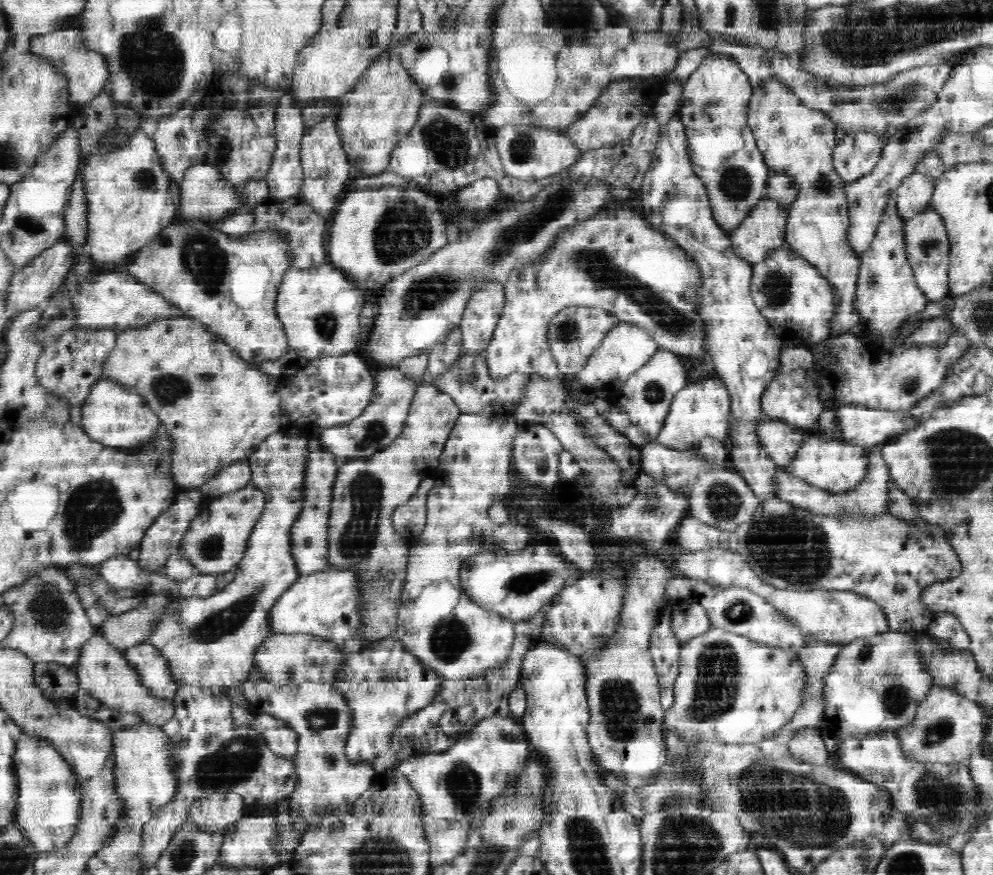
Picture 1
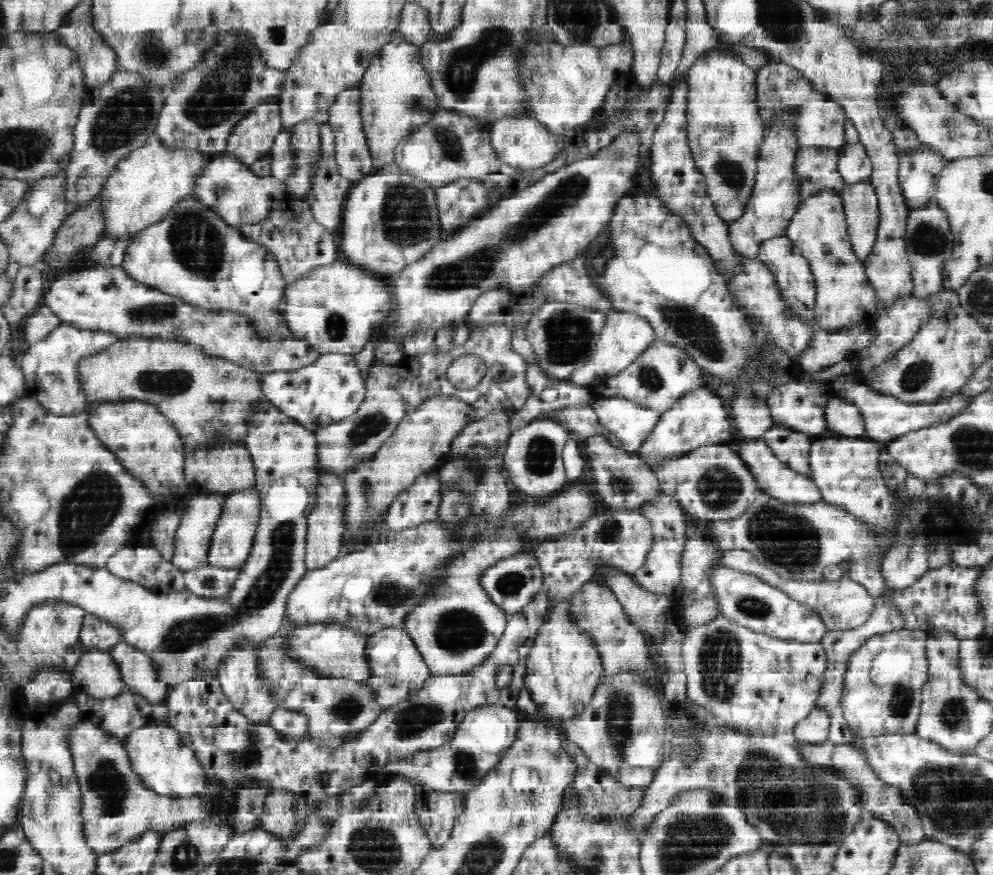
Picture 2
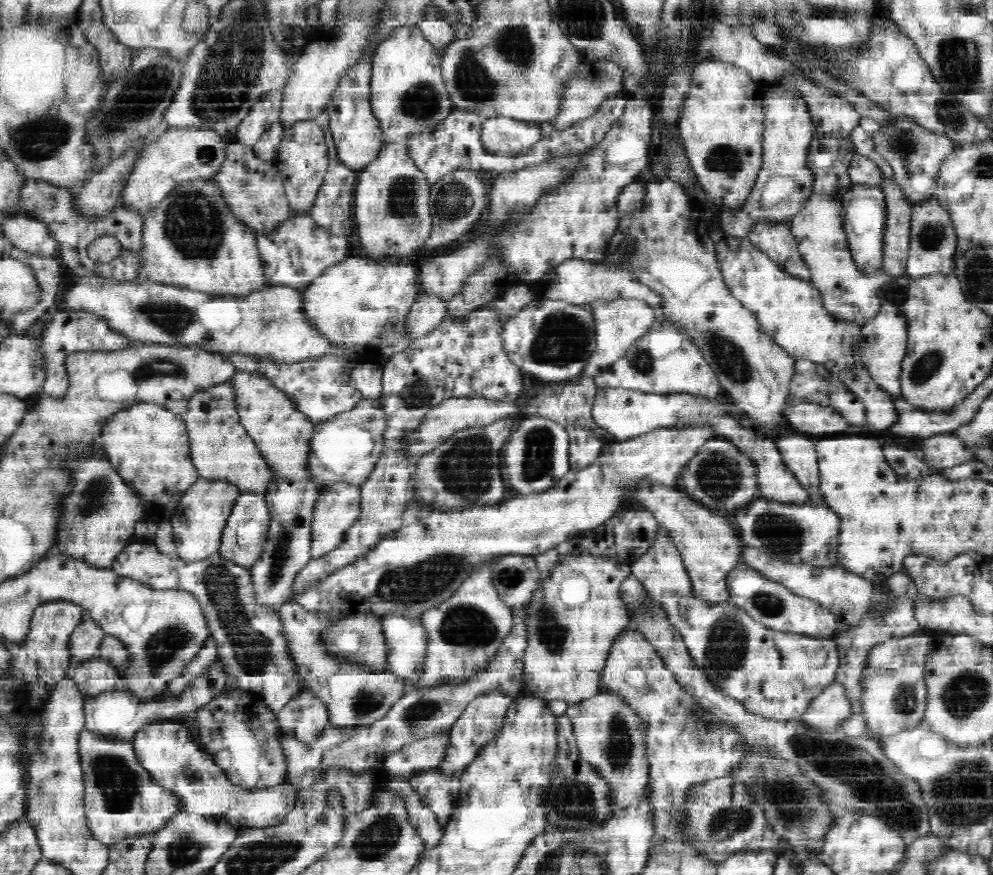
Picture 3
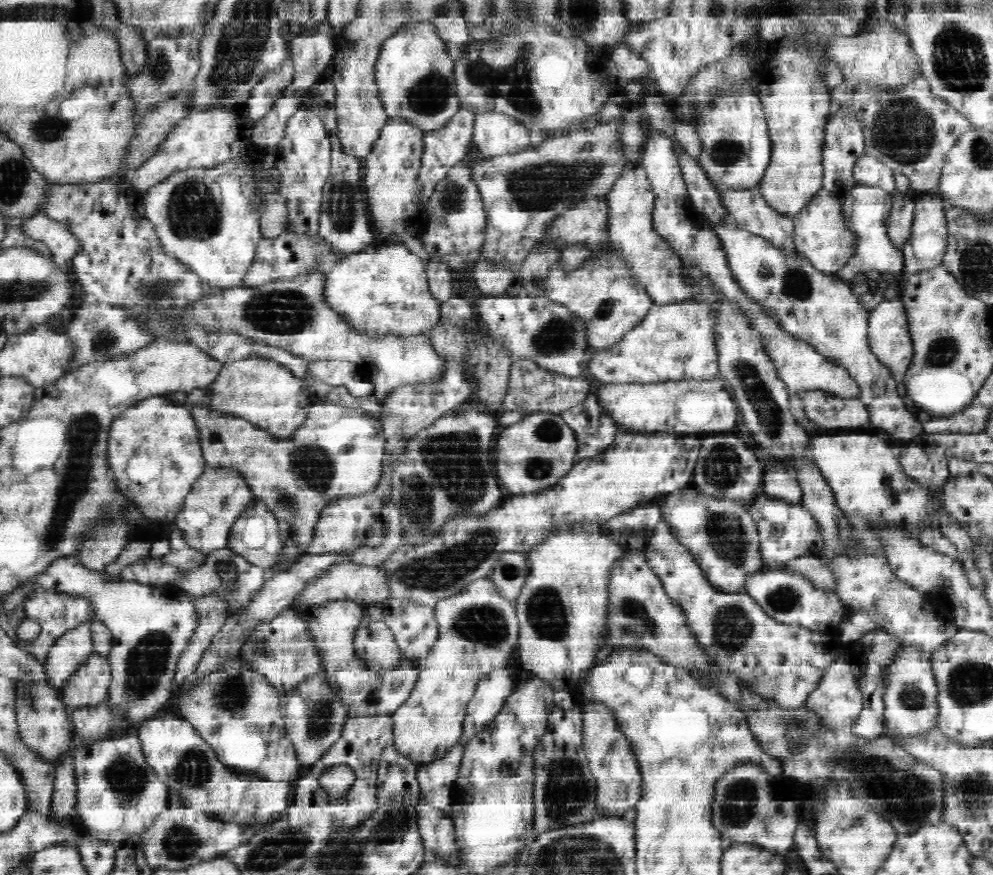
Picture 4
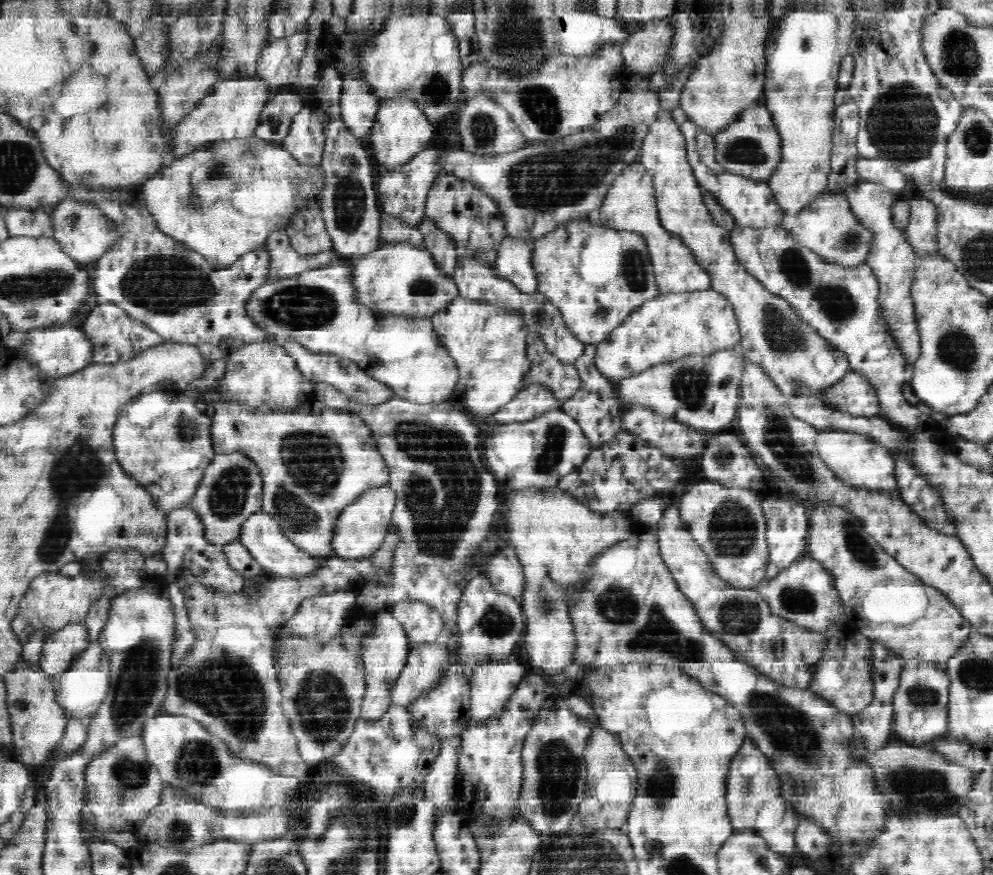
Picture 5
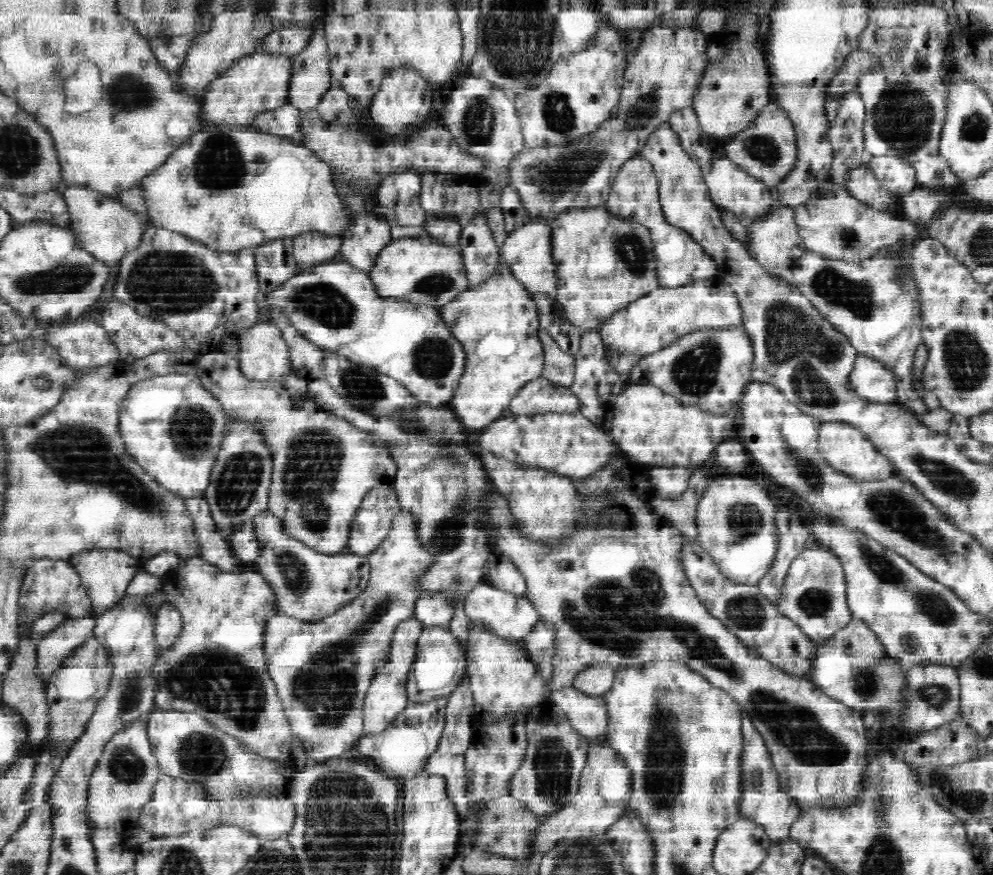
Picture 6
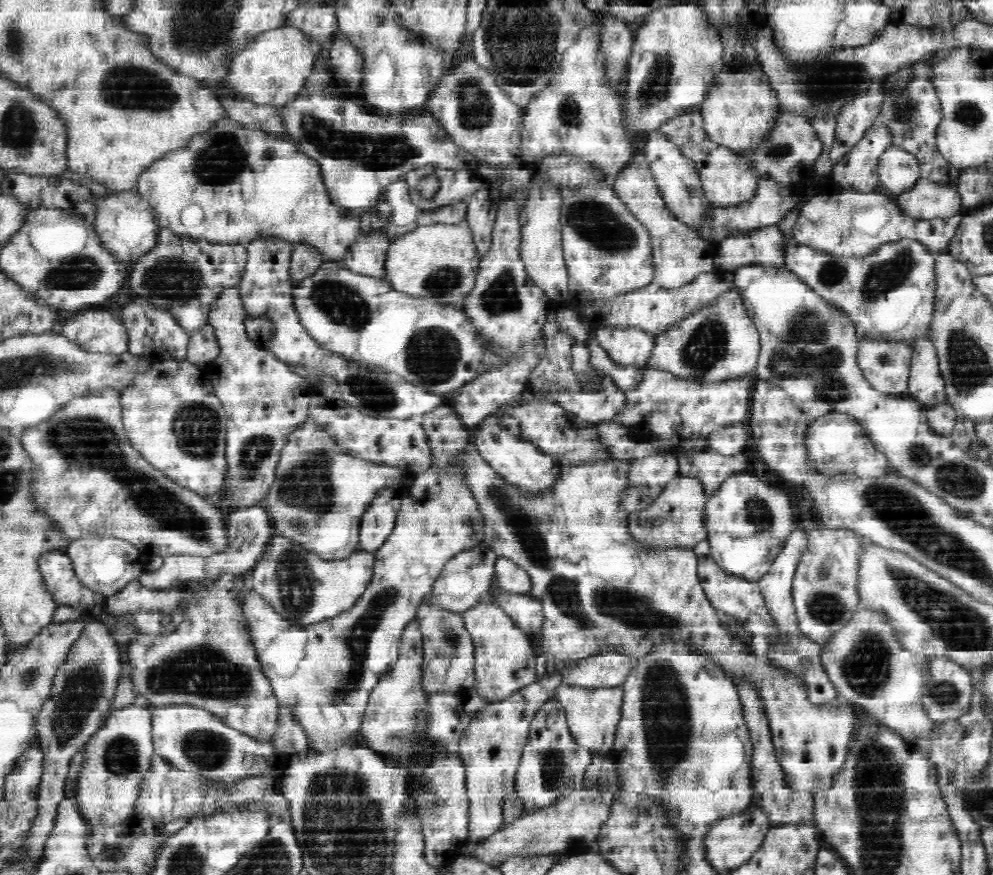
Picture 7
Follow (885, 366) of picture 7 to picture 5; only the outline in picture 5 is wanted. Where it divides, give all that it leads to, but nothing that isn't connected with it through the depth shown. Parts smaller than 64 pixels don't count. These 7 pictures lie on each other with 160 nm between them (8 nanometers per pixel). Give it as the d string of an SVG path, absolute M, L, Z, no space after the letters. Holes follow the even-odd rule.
M851 368L844 378L828 390L827 398L835 406L840 406L840 410L850 410L852 414L870 415L881 412L879 392L862 370Z

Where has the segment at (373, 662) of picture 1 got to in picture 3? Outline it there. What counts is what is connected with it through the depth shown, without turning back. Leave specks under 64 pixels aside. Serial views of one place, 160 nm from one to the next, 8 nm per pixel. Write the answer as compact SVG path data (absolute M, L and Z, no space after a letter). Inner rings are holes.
M390 612L382 616L382 626L389 648L389 669L414 684L423 668L429 637L422 616Z

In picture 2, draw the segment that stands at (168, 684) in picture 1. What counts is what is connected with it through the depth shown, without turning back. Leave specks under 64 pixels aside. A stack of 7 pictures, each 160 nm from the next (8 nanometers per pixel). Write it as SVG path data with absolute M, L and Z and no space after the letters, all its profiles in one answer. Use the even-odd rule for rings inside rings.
M122 640L112 644L106 652L118 665L126 688L143 694L151 703L164 703L169 686L157 680L148 657L140 653L136 647Z

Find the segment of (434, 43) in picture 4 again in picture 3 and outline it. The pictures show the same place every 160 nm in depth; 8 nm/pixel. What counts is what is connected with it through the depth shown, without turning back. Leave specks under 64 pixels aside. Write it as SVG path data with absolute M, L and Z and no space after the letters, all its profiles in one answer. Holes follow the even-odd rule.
M416 24L396 29L376 51L371 82L371 103L382 123L385 142L431 133L455 111L443 75L443 53Z

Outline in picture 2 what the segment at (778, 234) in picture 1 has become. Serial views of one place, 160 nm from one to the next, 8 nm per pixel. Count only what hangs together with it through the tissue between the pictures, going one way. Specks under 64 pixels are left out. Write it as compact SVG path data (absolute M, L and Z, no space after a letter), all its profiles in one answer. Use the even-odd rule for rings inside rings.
M784 106L769 116L765 134L760 144L760 156L751 197L747 200L740 218L728 221L728 236L733 250L739 254L757 255L758 246L764 238L785 234L791 218L804 200L801 194L801 178L795 170L801 142L798 122L799 106Z

